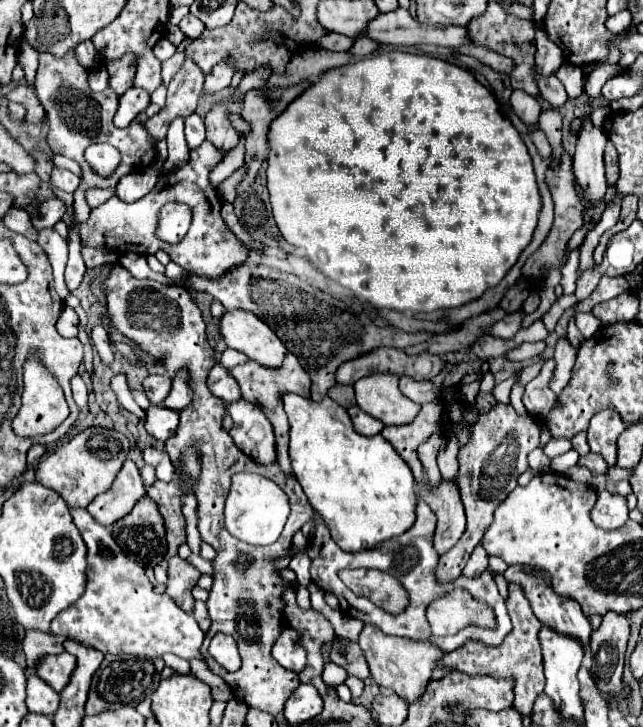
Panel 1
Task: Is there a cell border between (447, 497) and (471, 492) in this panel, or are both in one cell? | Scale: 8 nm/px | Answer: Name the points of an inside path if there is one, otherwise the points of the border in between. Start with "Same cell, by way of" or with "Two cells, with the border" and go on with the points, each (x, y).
Two cells, with the border (439, 556), (447, 554), (448, 550), (460, 541), (467, 522), (461, 494), (458, 490), (457, 481), (455, 481)

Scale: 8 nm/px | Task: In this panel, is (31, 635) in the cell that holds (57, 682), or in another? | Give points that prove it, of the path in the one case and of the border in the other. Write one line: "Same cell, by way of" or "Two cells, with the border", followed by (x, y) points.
Two cells, with the border (32, 672), (35, 668), (35, 665), (37, 665), (37, 663), (41, 659), (43, 659), (43, 657), (47, 657), (48, 654), (61, 654), (65, 651)

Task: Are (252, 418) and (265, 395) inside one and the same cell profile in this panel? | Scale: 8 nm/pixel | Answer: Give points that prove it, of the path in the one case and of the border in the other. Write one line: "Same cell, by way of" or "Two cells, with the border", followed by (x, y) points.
Two cells, with the border (241, 397), (259, 406), (259, 409), (262, 409), (262, 412), (270, 419), (275, 434), (278, 453), (277, 463)

